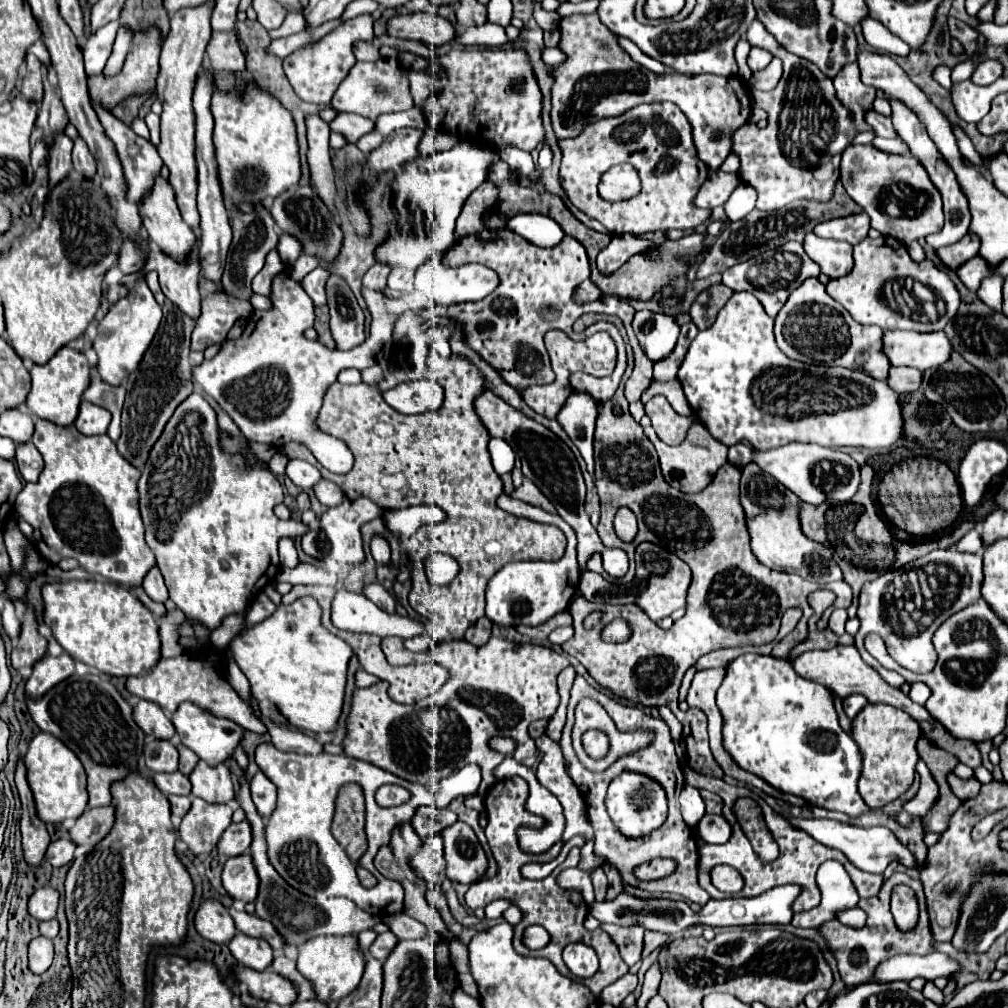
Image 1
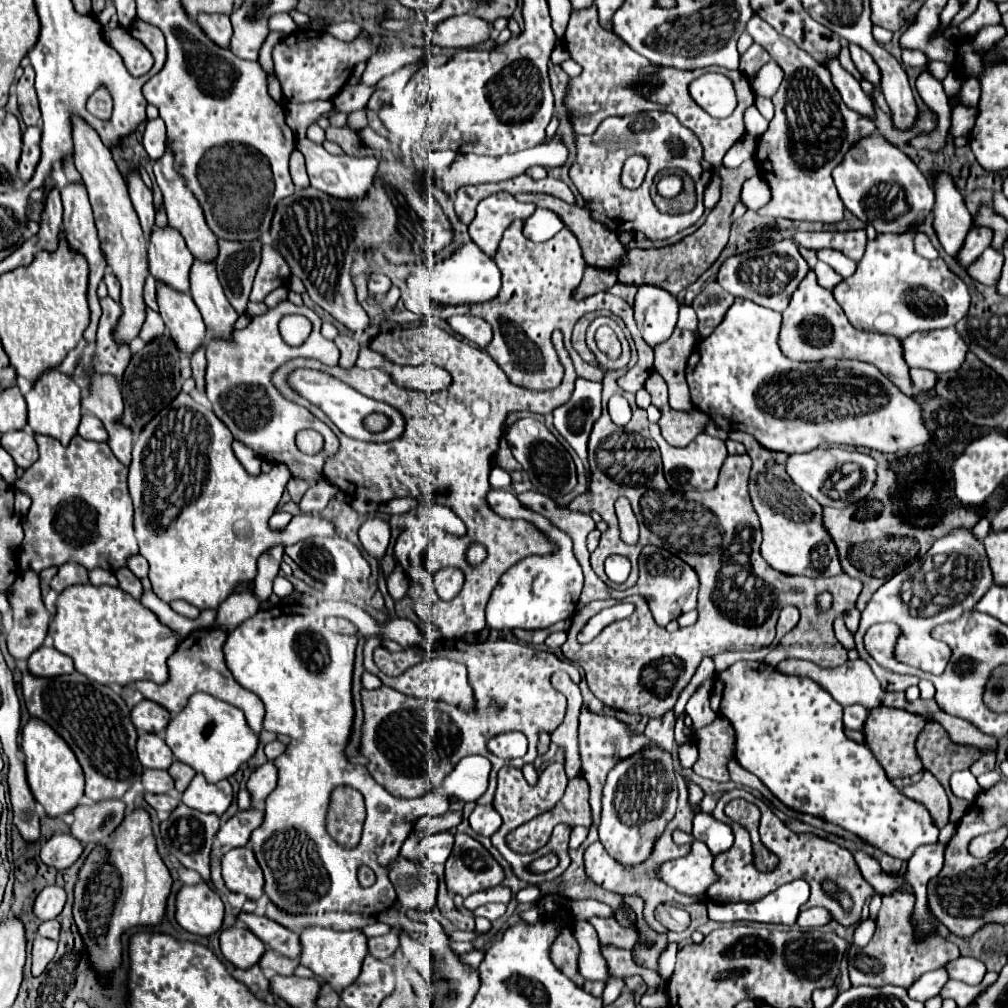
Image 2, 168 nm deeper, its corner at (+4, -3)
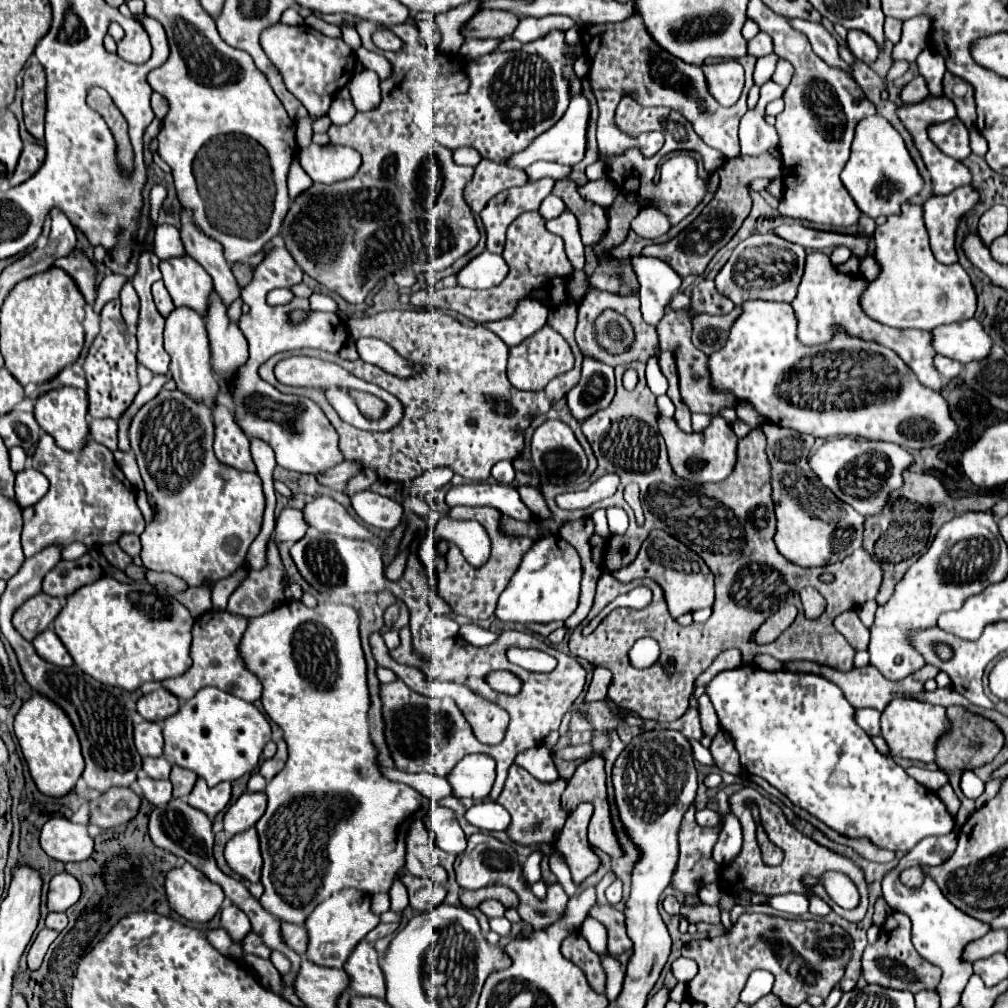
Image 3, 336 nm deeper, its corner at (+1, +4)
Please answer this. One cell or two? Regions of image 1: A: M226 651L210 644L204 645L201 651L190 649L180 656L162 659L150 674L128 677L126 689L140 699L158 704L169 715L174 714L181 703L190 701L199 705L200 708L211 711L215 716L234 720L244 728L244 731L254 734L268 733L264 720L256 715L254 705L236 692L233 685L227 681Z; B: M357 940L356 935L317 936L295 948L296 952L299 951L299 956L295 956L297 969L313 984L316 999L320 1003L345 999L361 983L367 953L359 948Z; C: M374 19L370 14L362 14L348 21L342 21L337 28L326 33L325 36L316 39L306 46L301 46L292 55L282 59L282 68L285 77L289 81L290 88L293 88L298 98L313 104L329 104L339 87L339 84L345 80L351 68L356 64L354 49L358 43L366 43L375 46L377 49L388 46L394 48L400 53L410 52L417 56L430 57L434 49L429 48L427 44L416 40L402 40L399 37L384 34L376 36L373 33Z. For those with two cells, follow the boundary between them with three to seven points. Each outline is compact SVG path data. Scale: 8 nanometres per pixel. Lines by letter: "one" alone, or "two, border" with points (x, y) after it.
A: one
B: one
C: one

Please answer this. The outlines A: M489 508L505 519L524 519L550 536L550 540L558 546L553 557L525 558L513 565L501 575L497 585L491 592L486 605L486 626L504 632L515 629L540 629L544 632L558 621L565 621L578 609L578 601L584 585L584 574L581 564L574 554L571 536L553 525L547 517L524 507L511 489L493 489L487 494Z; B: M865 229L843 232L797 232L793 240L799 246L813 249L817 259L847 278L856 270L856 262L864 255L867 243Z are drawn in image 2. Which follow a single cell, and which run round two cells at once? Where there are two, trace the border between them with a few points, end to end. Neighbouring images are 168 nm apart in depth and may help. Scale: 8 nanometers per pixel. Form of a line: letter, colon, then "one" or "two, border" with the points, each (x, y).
A: one
B: two, border (815, 251), (819, 247), (837, 248), (855, 262)

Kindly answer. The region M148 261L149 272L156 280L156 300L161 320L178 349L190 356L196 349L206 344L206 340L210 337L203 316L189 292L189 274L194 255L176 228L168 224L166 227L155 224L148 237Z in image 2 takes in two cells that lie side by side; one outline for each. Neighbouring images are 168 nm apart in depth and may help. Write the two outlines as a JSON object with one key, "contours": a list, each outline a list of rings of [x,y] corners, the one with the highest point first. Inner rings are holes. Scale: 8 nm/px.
{"contours":[[[[168,224],[166,227],[153,226],[148,237],[148,261],[149,272],[156,282],[189,292],[194,255],[176,228]]],[[[156,282],[156,300],[161,320],[178,349],[190,356],[206,344],[210,335],[190,292]]]]}

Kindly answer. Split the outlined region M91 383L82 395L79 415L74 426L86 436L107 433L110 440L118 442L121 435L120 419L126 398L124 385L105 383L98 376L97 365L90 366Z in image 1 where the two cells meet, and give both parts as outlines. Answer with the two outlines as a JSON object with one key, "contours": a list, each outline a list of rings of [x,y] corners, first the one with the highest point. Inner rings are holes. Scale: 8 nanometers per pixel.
{"contours":[[[[97,365],[90,366],[91,383],[82,395],[82,399],[96,404],[111,413],[111,422],[107,430],[107,436],[113,442],[118,442],[121,435],[120,419],[122,408],[126,398],[126,388],[124,385],[111,385],[105,383],[98,376]]],[[[82,399],[74,426],[86,436],[103,435],[107,433],[111,418],[111,413],[105,408]]]]}

